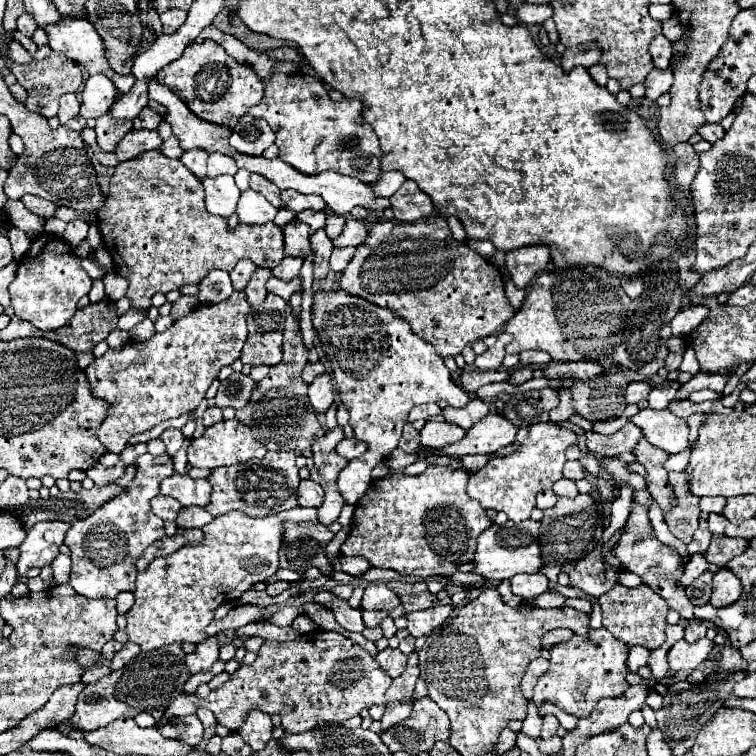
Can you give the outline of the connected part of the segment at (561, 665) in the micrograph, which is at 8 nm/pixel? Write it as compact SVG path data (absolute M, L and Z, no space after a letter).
M591 629L589 637L575 635L573 639L559 643L551 649L551 667L535 685L533 703L541 707L543 703L553 703L565 713L575 717L589 717L597 701L603 697L617 697L629 685L625 681L629 669L625 665L629 647L611 637L607 629Z

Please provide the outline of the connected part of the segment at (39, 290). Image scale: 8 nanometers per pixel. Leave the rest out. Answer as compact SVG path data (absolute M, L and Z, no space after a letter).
M7 201L5 213L17 229L25 233L35 233L35 239L31 241L31 249L19 261L15 281L11 283L9 289L13 311L19 319L33 323L41 331L59 329L75 315L77 301L91 291L93 279L81 267L81 259L73 253L73 247L65 239L45 233L43 229L45 219L31 213L21 201Z

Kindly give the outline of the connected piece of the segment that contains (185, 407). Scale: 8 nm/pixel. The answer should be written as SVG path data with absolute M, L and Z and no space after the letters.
M233 293L227 301L215 305L199 305L187 317L177 319L167 331L155 333L151 339L137 343L129 341L121 349L107 349L107 353L95 359L85 375L91 385L91 393L97 399L105 399L109 403L107 417L97 429L97 437L109 453L121 453L127 447L129 437L149 431L161 421L175 419L183 413L193 413L201 399L205 397L209 385L217 379L217 373L223 365L231 365L241 357L241 349L247 339L247 313L251 305L245 299L245 293Z

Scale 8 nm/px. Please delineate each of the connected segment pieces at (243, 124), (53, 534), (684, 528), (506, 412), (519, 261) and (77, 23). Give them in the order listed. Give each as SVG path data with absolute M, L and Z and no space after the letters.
M243 115L237 121L229 143L235 151L243 155L261 155L267 147L275 143L275 131L267 125L267 121Z
M61 521L35 523L27 531L27 539L19 545L21 549L21 557L17 561L19 575L25 577L27 569L49 565L57 557L69 527L71 527L69 523L61 523Z
M685 473L669 475L669 485L675 493L675 505L665 513L665 523L677 539L689 543L699 521L699 497L691 495Z
M547 387L541 391L525 391L511 395L511 401L503 405L501 415L515 425L515 429L529 427L533 423L549 421L549 411L559 405L557 391Z
M529 245L509 251L505 255L505 267L517 287L527 287L551 261L547 245Z
M61 17L59 23L45 25L43 29L47 31L49 47L55 49L55 51L63 51L69 59L73 59L73 61L77 61L79 65L83 65L83 67L89 71L89 75L101 73L101 75L109 77L121 93L127 93L127 91L133 87L133 83L135 83L135 77L133 77L133 75L123 77L123 75L113 73L113 69L109 67L109 63L107 63L107 59L105 59L105 55L103 55L103 41L101 41L101 37L97 35L95 27L93 27L87 19L79 19L79 17Z

